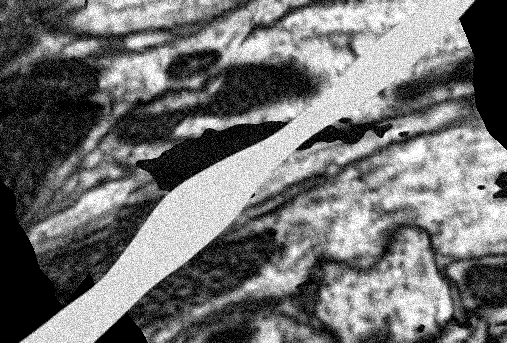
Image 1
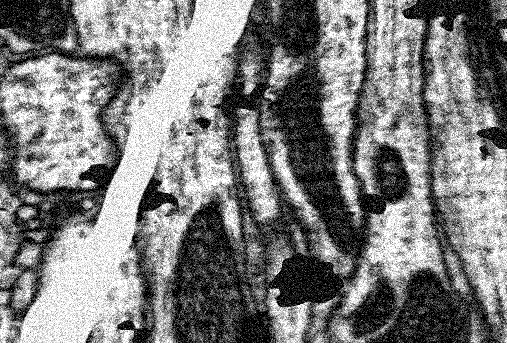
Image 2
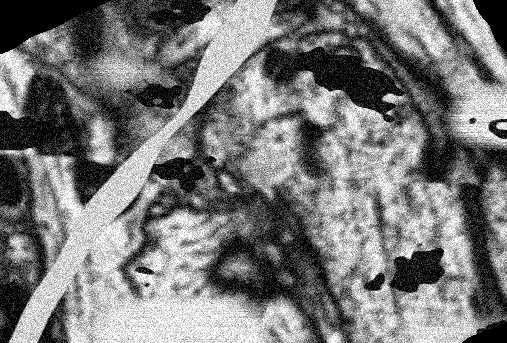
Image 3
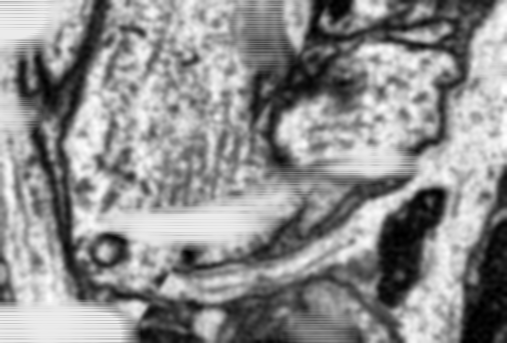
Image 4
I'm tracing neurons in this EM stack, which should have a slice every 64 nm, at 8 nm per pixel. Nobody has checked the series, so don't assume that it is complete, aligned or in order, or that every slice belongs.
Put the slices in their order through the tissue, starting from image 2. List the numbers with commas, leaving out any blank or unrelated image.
2, 1, 3, 4

